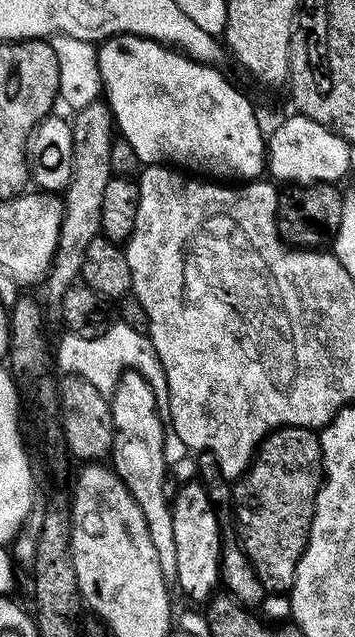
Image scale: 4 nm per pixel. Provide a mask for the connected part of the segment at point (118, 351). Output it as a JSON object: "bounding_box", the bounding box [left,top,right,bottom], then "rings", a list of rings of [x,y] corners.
{"bounding_box":[54,321,169,410],"rings":[[[116,321],[100,336],[86,337],[69,332],[63,336],[54,355],[57,366],[60,365],[62,369],[61,372],[78,374],[89,380],[107,398],[116,390],[118,379],[124,372],[130,370],[148,373],[151,387],[155,392],[157,408],[167,410],[169,389],[165,385],[165,372],[162,371],[161,361],[154,351],[152,340],[143,330],[138,331],[126,323]]]}

